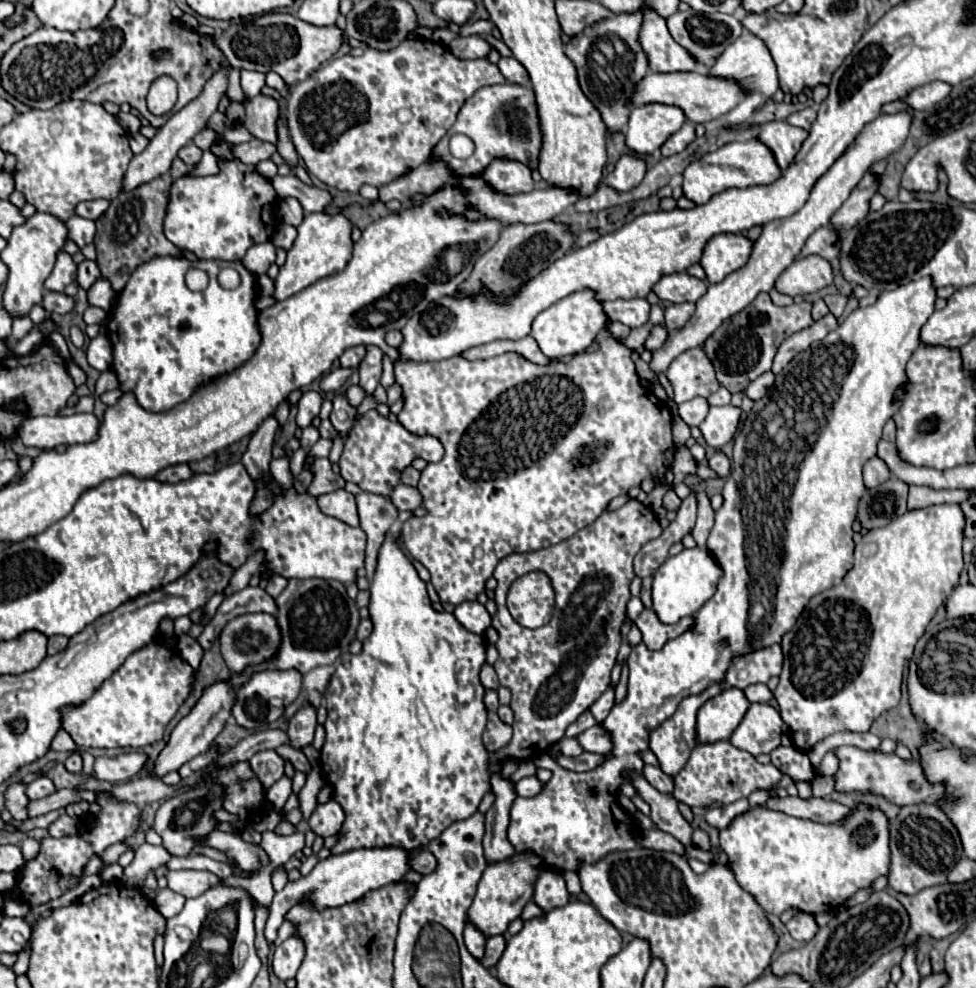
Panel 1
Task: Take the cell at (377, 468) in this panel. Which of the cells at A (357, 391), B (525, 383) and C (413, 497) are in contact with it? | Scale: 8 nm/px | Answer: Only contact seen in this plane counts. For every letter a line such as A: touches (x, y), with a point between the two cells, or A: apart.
A: touches (348, 399)
B: touches (425, 434)
C: touches (394, 488)

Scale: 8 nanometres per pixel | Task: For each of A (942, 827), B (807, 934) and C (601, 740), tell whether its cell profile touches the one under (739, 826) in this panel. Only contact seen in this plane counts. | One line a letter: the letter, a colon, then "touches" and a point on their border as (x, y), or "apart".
A: touches (889, 848)
B: touches (807, 913)
C: apart

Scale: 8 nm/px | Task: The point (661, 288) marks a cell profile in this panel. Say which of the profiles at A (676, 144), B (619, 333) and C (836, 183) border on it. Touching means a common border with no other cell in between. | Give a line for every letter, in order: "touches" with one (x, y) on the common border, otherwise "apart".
A: apart
B: apart
C: touches (704, 293)

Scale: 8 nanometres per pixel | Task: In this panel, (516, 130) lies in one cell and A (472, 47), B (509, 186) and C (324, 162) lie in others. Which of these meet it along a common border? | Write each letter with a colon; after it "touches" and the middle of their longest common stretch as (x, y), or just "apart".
A: apart
B: touches (508, 158)
C: touches (460, 109)

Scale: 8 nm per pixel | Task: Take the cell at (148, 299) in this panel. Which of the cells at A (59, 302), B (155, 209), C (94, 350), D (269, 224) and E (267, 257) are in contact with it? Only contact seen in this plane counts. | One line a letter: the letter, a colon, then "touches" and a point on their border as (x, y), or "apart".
A: apart
B: touches (144, 262)
C: touches (111, 349)
D: touches (216, 258)
E: touches (247, 268)

